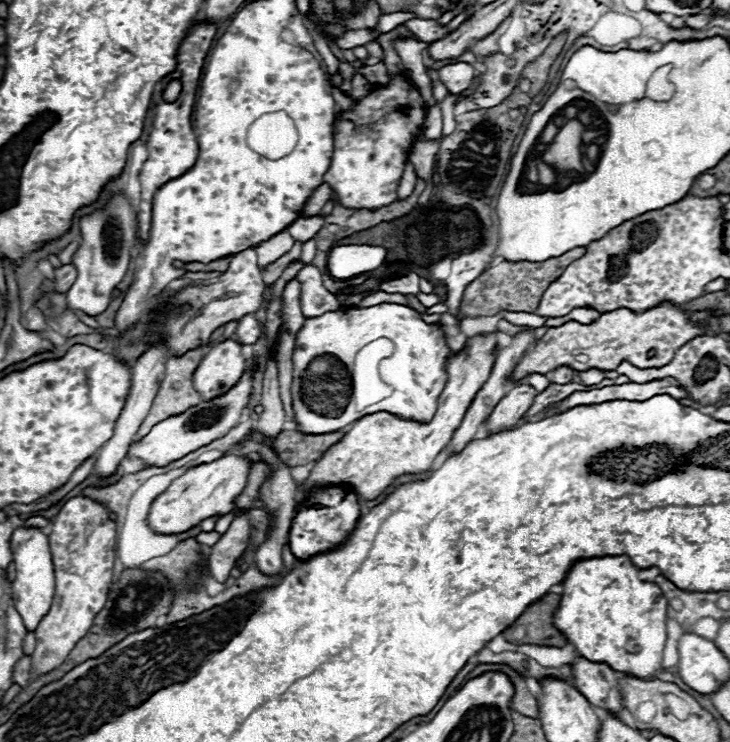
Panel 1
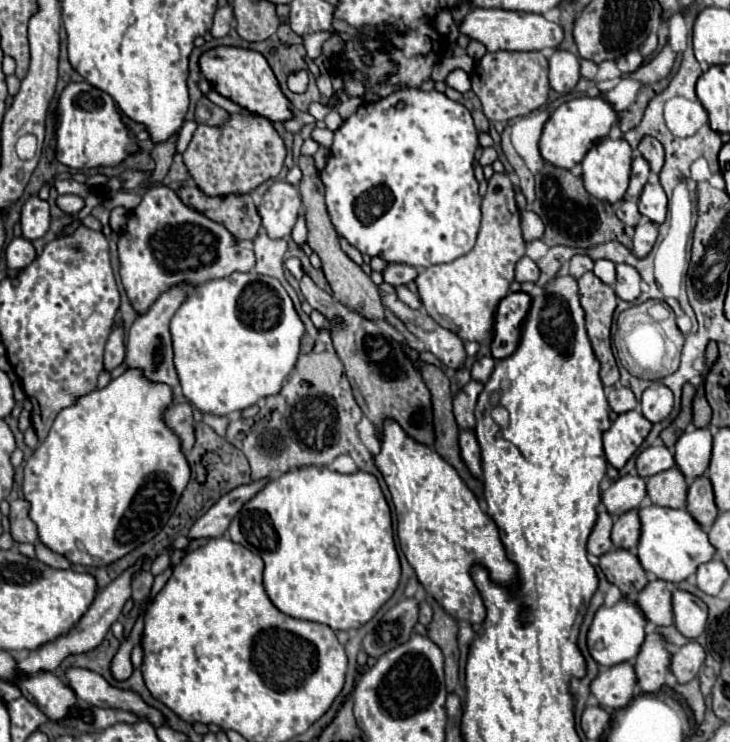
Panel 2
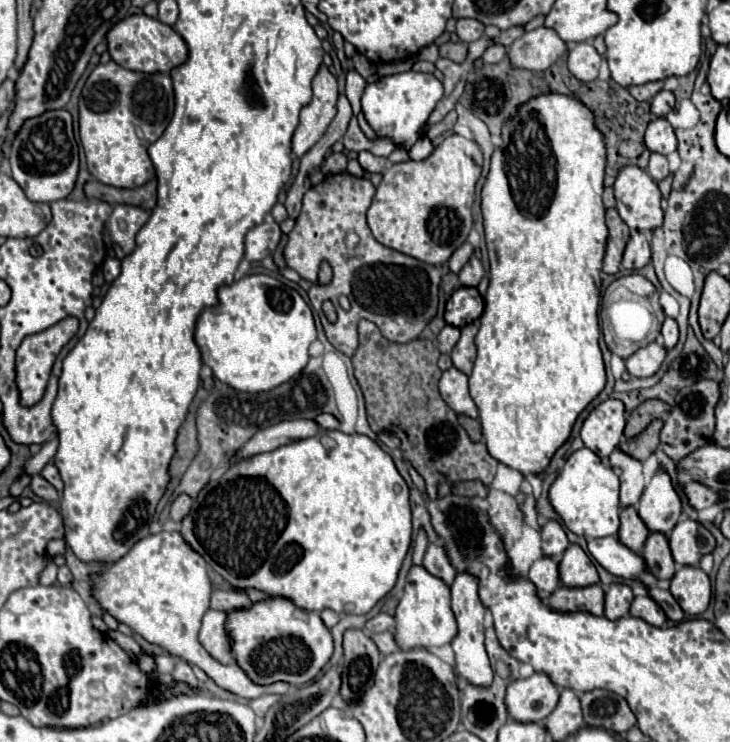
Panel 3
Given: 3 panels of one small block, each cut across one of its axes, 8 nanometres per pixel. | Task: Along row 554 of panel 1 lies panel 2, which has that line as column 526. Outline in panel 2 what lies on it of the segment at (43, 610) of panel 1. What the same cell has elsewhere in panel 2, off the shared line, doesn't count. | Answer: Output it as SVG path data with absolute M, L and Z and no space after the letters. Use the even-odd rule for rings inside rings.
M474 8L466 20L460 26L460 32L470 36L472 40L478 40L486 46L488 52L498 50L518 50L518 52L530 52L530 50L544 50L544 48L558 48L564 32L560 24L546 20L542 14L528 14L528 12L508 12L508 10L486 10L486 8Z

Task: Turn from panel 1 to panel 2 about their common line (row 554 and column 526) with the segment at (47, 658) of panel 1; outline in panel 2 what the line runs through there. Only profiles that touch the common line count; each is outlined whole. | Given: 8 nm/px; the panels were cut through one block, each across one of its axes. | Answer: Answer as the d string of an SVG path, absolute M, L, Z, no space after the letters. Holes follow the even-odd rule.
M486 52L476 62L470 80L490 122L506 122L516 116L526 116L544 106L550 92L548 60L542 52Z

